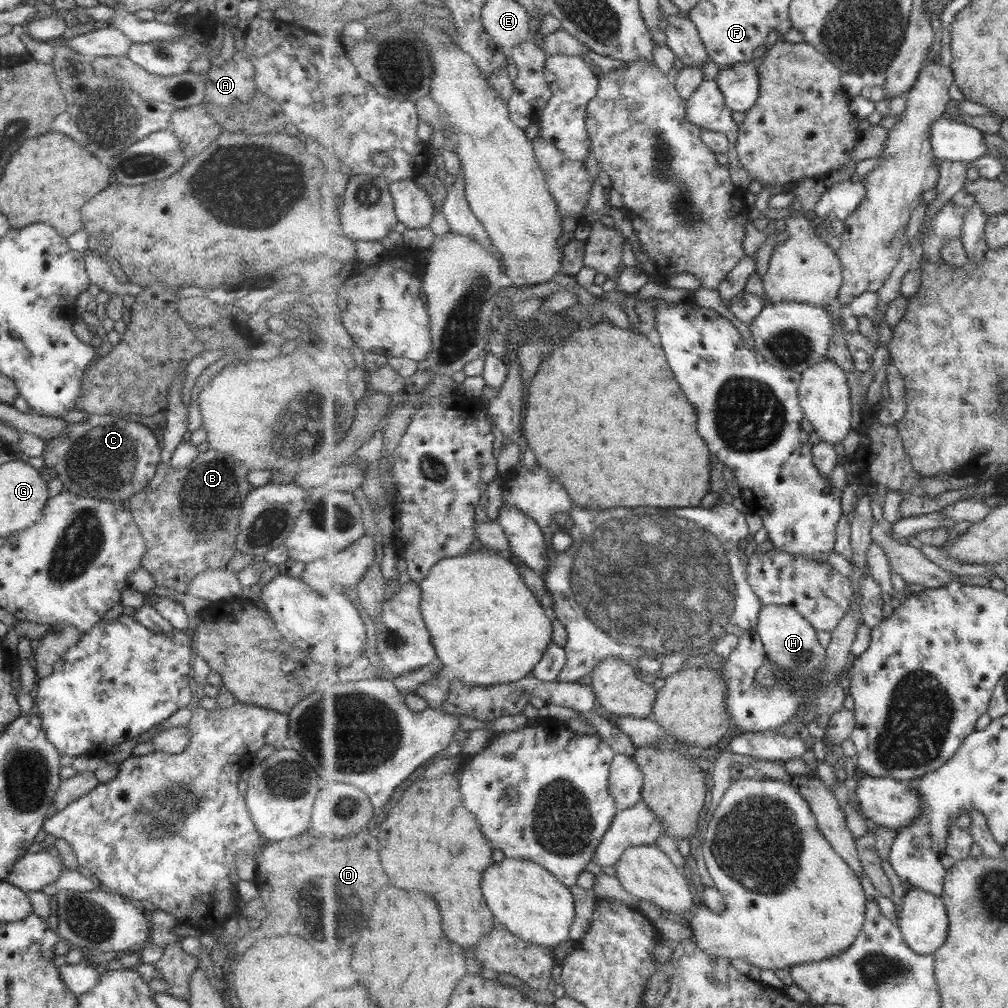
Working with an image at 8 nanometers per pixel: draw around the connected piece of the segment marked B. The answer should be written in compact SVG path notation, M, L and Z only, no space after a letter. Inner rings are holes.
M208 448L204 452L199 452L185 468L172 469L168 463L160 462L144 490L128 498L125 505L146 546L139 566L152 576L155 585L183 593L196 574L226 567L227 562L235 554L233 543L239 511L244 498L252 489L246 481L247 473L247 467L239 460Z

